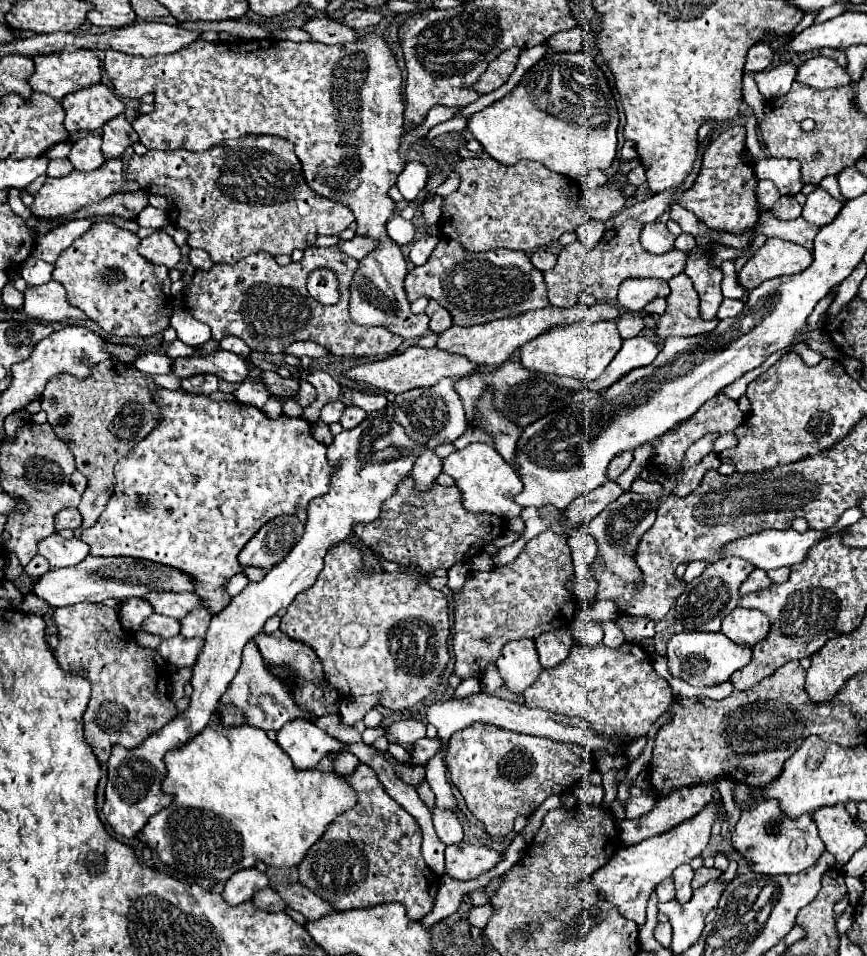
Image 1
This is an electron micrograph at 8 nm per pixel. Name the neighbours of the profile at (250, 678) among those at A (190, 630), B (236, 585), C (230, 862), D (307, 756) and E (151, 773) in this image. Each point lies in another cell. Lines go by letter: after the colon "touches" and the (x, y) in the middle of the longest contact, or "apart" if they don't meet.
A: apart
B: apart
C: touches (256, 727)
D: touches (295, 719)
E: touches (237, 671)

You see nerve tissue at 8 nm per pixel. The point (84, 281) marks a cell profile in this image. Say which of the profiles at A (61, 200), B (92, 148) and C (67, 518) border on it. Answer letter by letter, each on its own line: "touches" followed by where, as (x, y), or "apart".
A: apart
B: apart
C: apart

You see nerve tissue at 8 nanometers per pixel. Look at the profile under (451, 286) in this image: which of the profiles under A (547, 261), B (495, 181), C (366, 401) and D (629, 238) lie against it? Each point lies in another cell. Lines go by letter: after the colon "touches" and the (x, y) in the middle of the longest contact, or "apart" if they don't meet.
A: touches (537, 269)
B: touches (486, 250)
C: apart
D: touches (546, 289)

